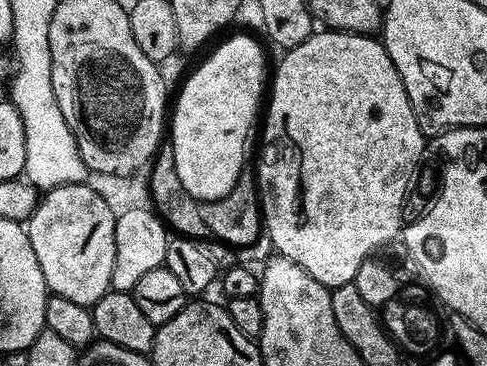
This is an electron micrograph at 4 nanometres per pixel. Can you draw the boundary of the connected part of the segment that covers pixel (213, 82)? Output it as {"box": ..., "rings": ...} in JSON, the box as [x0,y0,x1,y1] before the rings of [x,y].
{"box":[169,35,266,203],"rings":[[[235,35],[225,40],[184,81],[179,100],[173,103],[175,120],[169,123],[169,146],[177,161],[181,185],[185,185],[194,199],[208,203],[225,197],[244,171],[247,138],[251,135],[255,118],[256,123],[260,118],[261,104],[265,99],[263,74],[266,71],[262,45],[247,35]]]}

